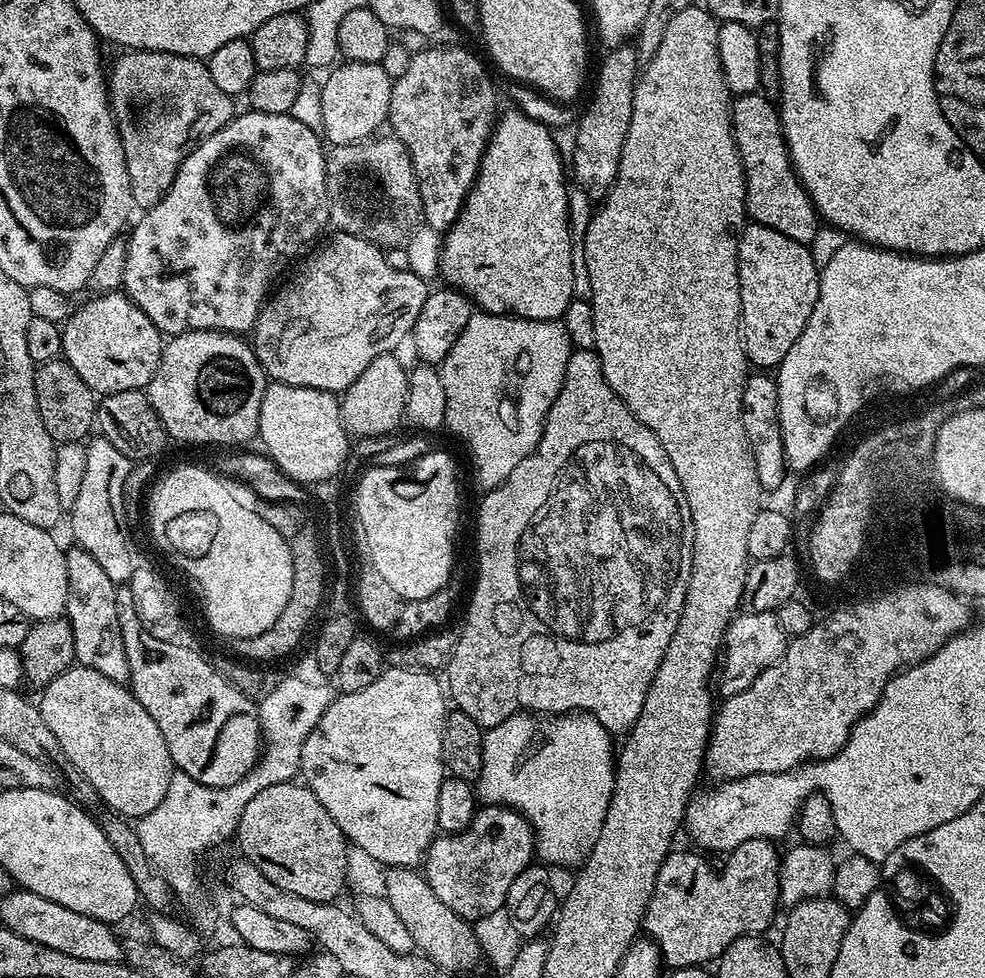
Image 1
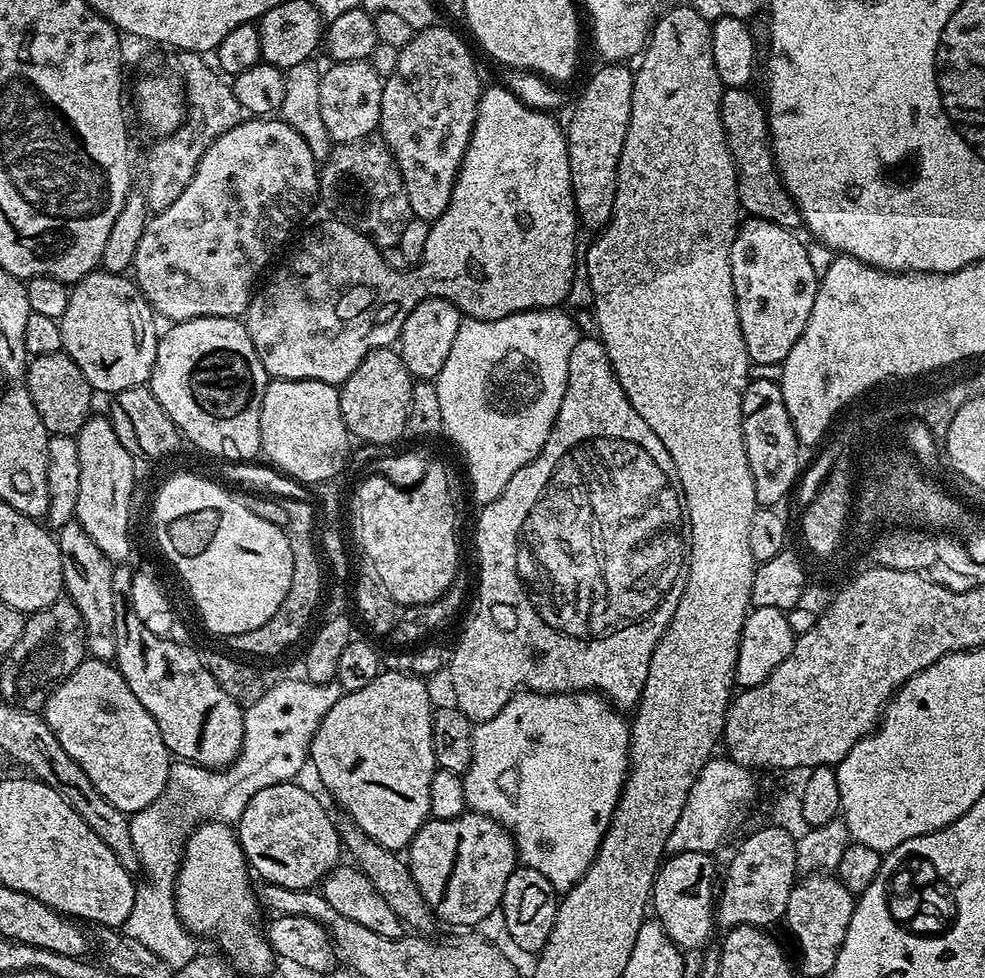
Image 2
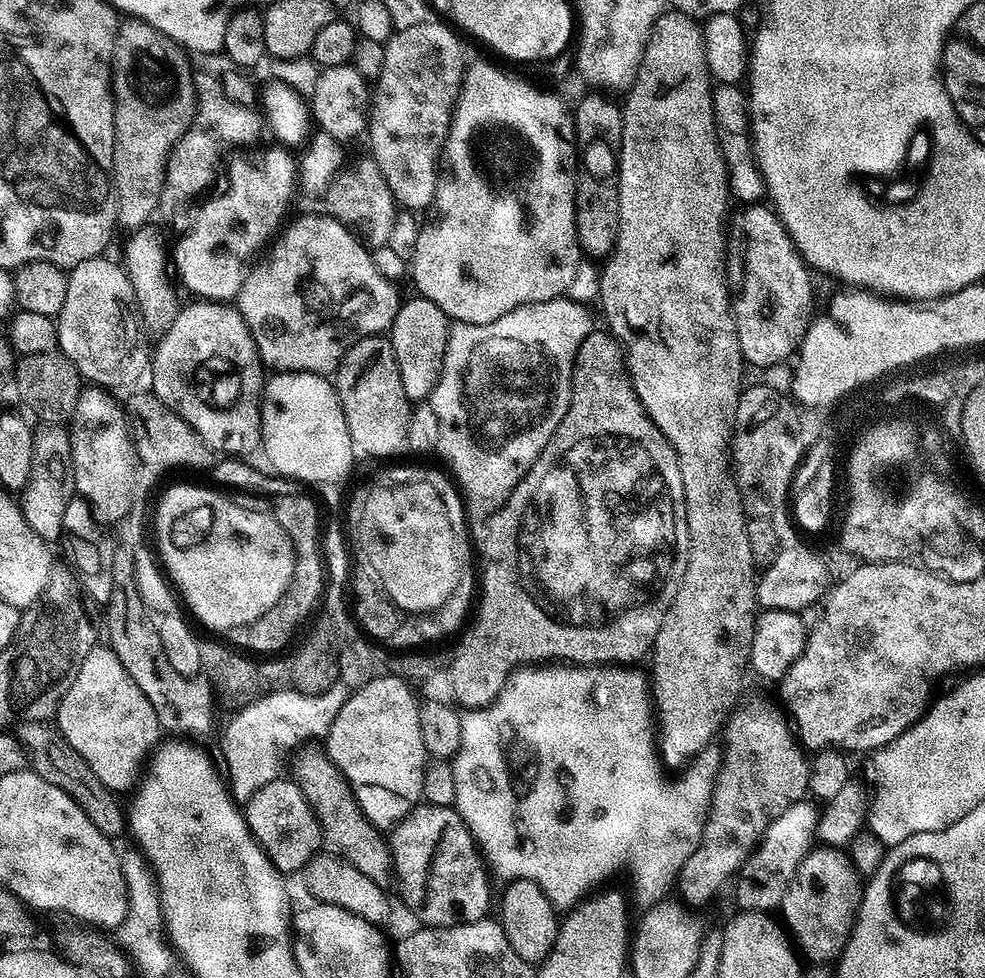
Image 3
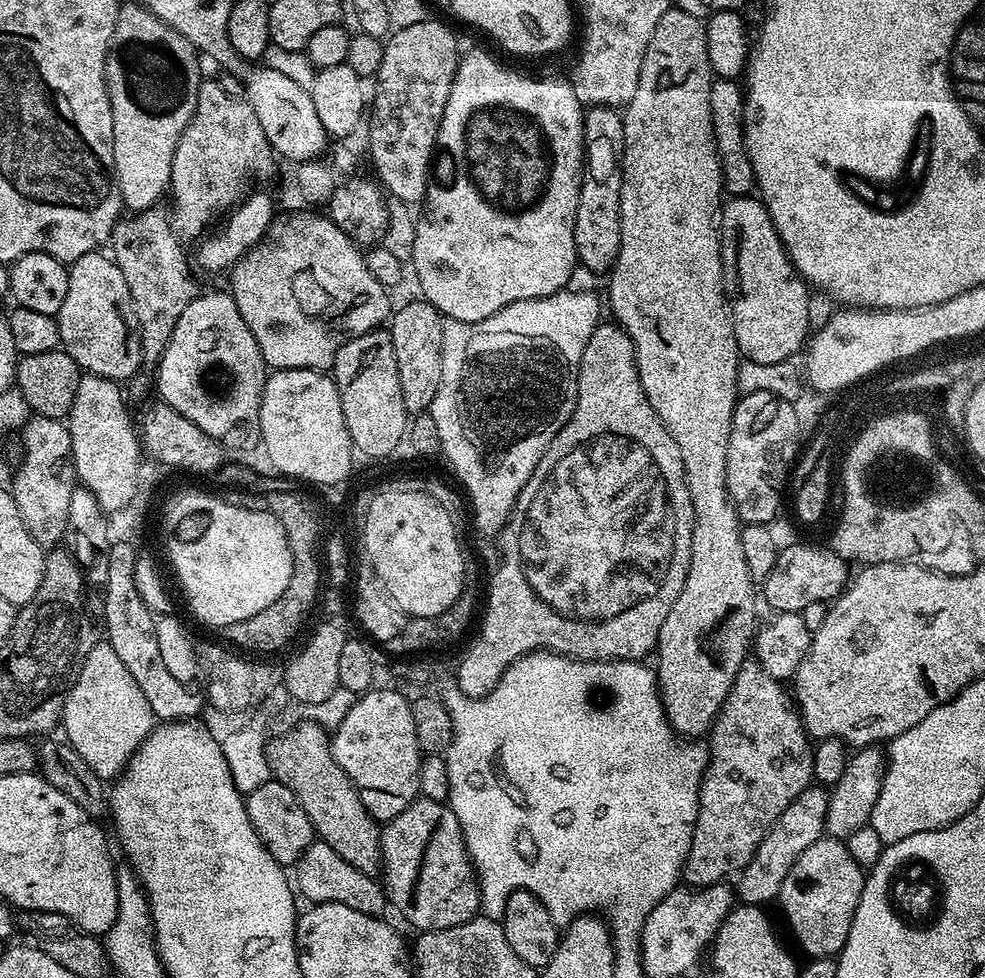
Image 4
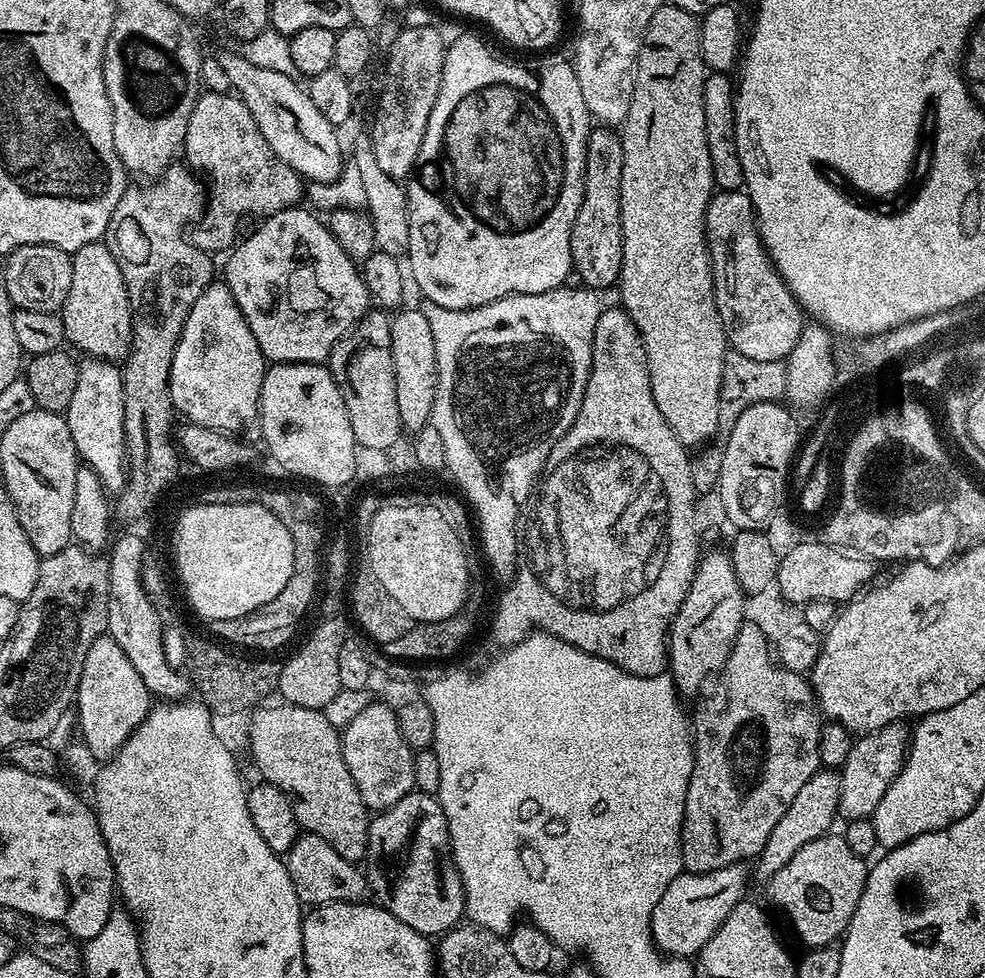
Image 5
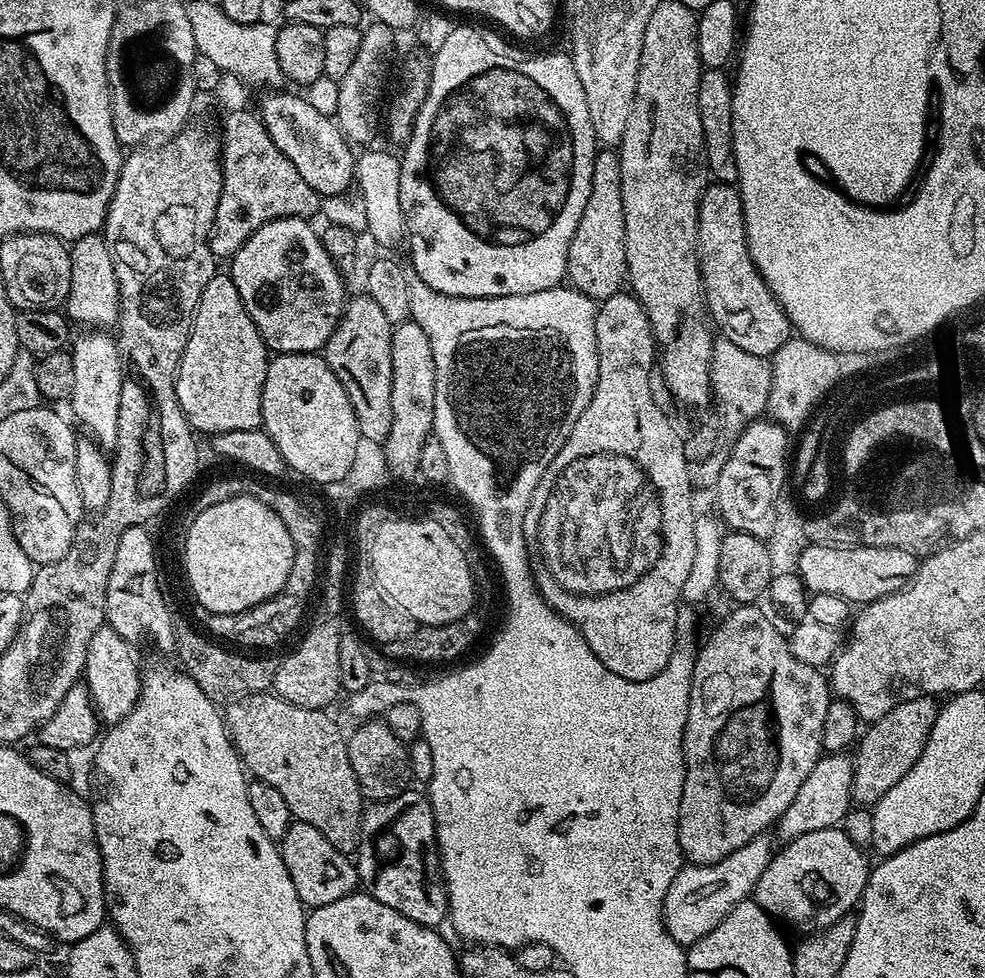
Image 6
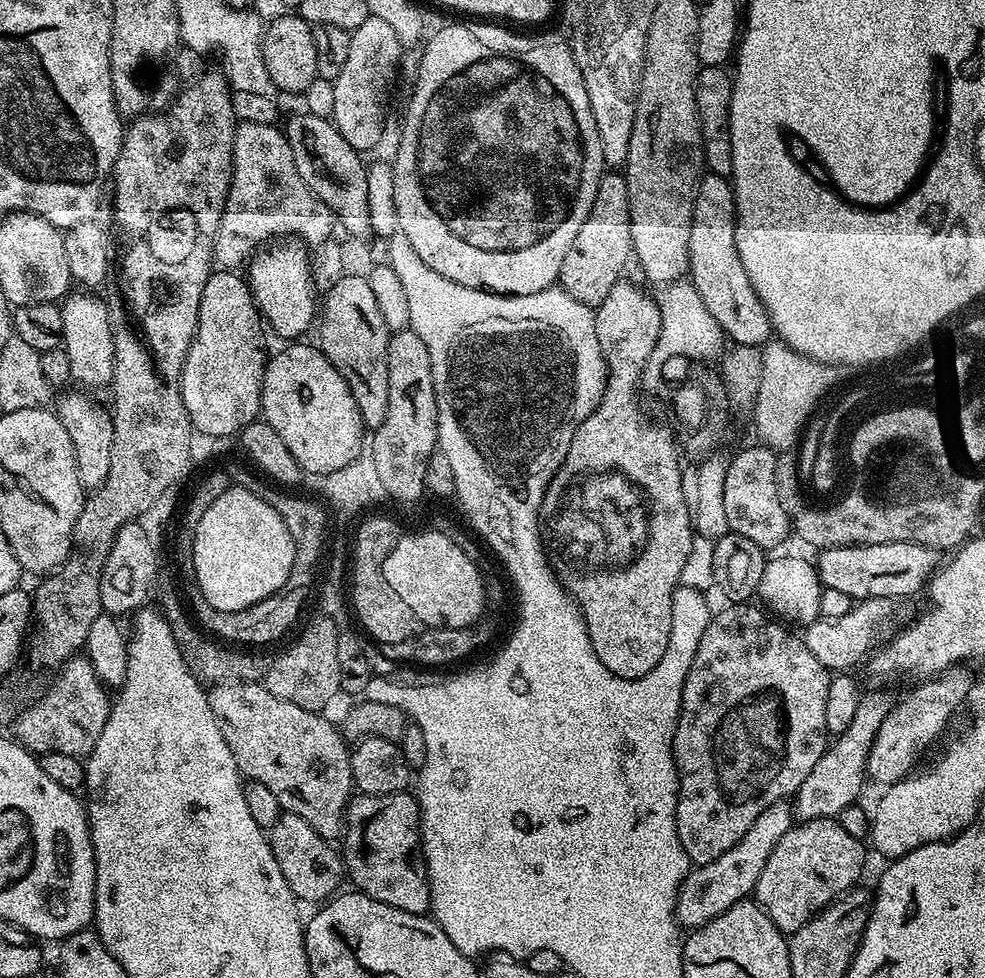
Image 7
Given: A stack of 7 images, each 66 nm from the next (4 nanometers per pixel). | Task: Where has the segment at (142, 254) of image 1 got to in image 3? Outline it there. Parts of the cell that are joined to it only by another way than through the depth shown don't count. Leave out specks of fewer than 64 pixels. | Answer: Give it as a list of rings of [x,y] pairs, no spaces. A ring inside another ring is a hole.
[[[278,147],[282,148],[252,148],[230,157],[224,189],[197,210],[192,225],[181,234],[176,244],[176,276],[186,291],[196,295],[193,297],[215,302],[235,301],[257,255],[255,252],[260,247],[263,249],[281,231],[284,215],[292,204],[292,195],[296,196],[298,192],[298,160],[284,149],[287,147]]]

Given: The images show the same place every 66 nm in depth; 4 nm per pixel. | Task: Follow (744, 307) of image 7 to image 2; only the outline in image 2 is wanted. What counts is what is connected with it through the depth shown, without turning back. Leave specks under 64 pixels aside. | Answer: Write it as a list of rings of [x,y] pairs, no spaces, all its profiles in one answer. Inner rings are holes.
[[[748,218],[737,228],[734,246],[730,246],[730,274],[736,295],[738,322],[742,326],[748,359],[756,366],[783,364],[786,354],[794,350],[794,342],[802,338],[802,330],[806,330],[810,310],[814,310],[818,268],[816,272],[807,246],[796,235],[793,229],[783,228],[769,220]]]

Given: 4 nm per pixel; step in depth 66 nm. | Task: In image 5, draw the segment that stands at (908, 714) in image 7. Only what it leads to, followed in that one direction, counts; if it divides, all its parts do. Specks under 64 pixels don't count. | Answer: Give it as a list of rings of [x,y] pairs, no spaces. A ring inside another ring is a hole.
[[[904,722],[882,726],[882,730],[866,732],[853,739],[850,754],[843,768],[838,772],[840,778],[839,815],[845,821],[867,820],[875,814],[878,802],[882,802],[882,794],[890,790],[890,782],[894,782],[894,778],[902,770],[909,743],[910,728]]]

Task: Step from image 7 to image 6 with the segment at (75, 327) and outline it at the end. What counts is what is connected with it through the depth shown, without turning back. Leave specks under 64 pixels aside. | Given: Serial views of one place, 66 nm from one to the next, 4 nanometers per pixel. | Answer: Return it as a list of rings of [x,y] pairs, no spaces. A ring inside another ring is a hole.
[[[88,330],[83,334],[85,336],[80,336],[77,340],[75,337],[70,348],[74,362],[74,390],[70,397],[70,405],[72,404],[73,414],[80,419],[79,427],[84,427],[88,431],[85,433],[101,448],[112,450],[118,433],[118,406],[122,386],[126,381],[126,361],[119,343],[113,337],[111,340],[107,331]]]

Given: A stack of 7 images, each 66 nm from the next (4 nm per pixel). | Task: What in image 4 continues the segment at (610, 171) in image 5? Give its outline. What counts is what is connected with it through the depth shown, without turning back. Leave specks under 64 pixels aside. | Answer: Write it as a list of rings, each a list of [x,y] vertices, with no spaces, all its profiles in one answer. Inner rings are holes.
[[[589,107],[584,114],[584,167],[574,222],[574,242],[577,261],[597,274],[607,273],[611,269],[620,249],[623,154],[624,122],[621,113],[615,108]]]

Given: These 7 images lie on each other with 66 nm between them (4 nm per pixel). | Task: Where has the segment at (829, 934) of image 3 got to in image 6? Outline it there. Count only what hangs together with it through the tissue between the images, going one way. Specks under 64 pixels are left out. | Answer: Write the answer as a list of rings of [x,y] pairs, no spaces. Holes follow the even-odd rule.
[[[843,827],[814,830],[811,834],[802,834],[802,838],[787,841],[783,847],[781,852],[779,849],[772,856],[766,870],[758,878],[754,891],[756,903],[761,904],[769,916],[773,918],[781,916],[786,923],[801,928],[801,933],[816,934],[829,928],[831,924],[837,924],[840,919],[849,915],[859,905],[868,881],[870,863],[868,864],[867,858],[864,857],[865,849],[850,842]]]

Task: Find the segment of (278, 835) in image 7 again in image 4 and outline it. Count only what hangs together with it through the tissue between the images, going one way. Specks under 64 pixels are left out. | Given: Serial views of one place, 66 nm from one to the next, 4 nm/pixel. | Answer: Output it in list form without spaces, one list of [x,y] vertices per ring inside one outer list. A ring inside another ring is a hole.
[[[313,839],[302,858],[296,861],[294,871],[294,884],[299,895],[304,895],[312,904],[341,904],[350,906],[350,910],[362,910],[362,914],[367,916],[380,916],[384,904],[386,908],[386,893],[381,881],[376,876],[367,876],[362,874],[362,870],[350,866],[350,862],[346,862],[338,850],[330,850],[330,846],[326,846],[322,839]]]

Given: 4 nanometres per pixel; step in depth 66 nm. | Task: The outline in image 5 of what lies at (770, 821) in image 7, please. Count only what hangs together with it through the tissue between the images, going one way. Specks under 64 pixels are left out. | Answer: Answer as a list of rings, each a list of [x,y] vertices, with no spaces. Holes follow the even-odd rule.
[[[743,863],[720,867],[716,871],[685,872],[670,882],[654,906],[651,932],[656,947],[674,958],[692,958],[721,928],[726,915],[745,897],[750,872]]]

